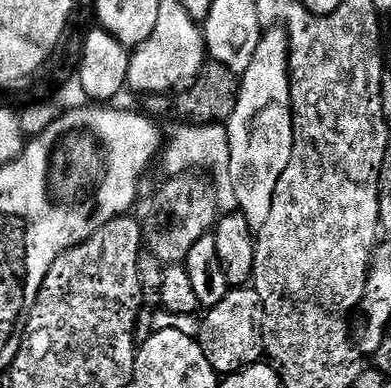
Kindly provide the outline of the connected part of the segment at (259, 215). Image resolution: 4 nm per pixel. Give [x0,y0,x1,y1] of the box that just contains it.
[225,25,295,233]

